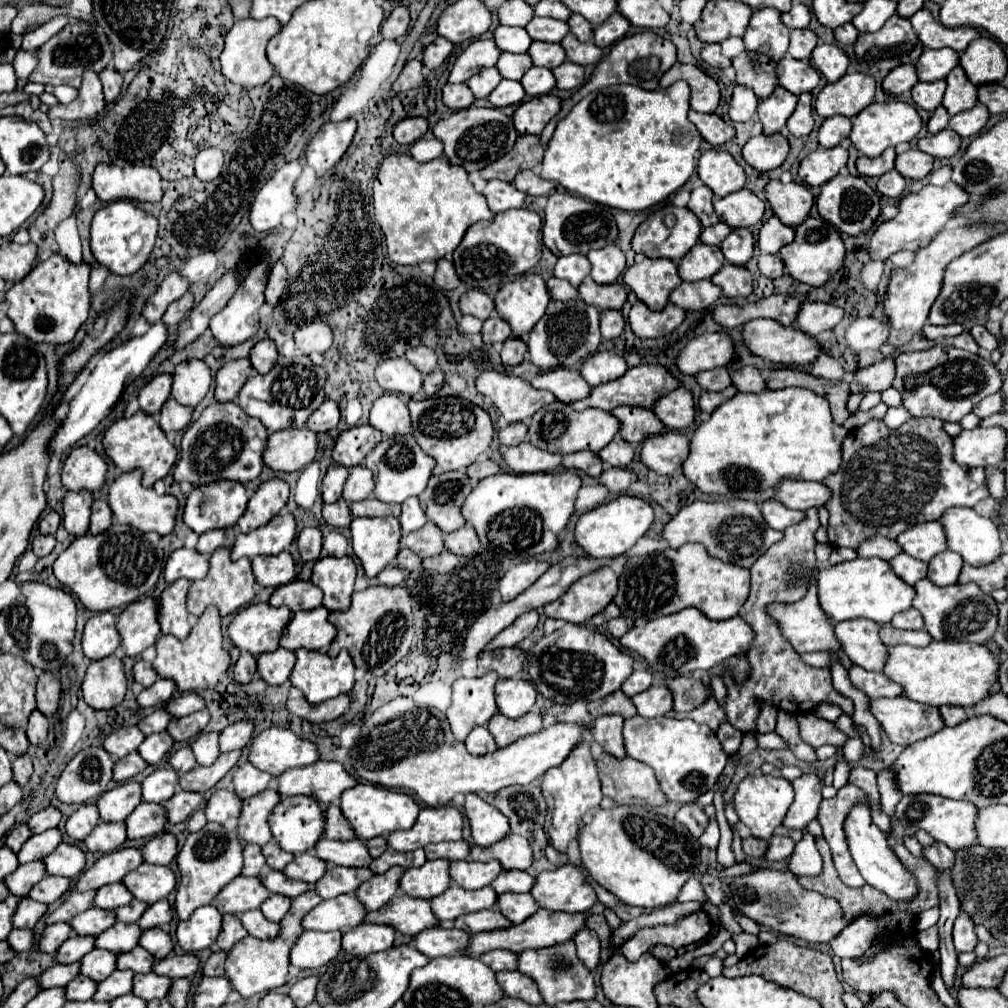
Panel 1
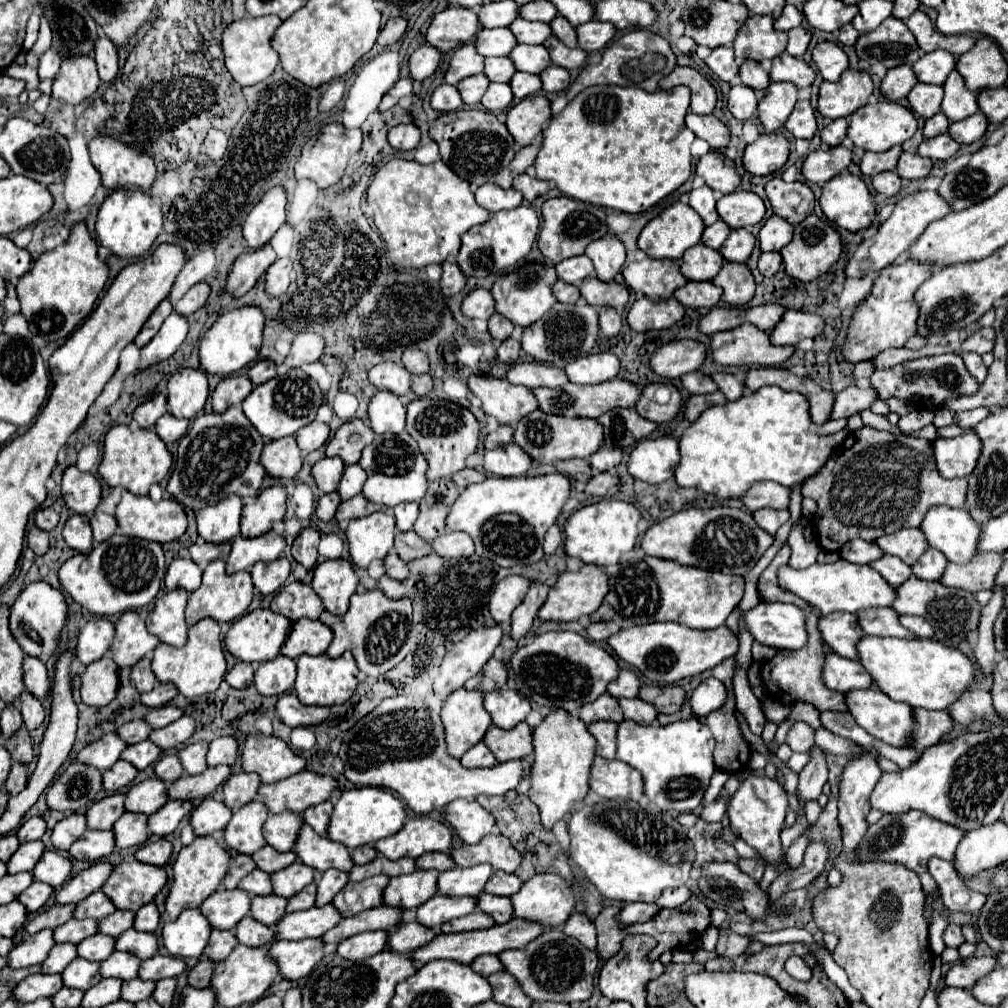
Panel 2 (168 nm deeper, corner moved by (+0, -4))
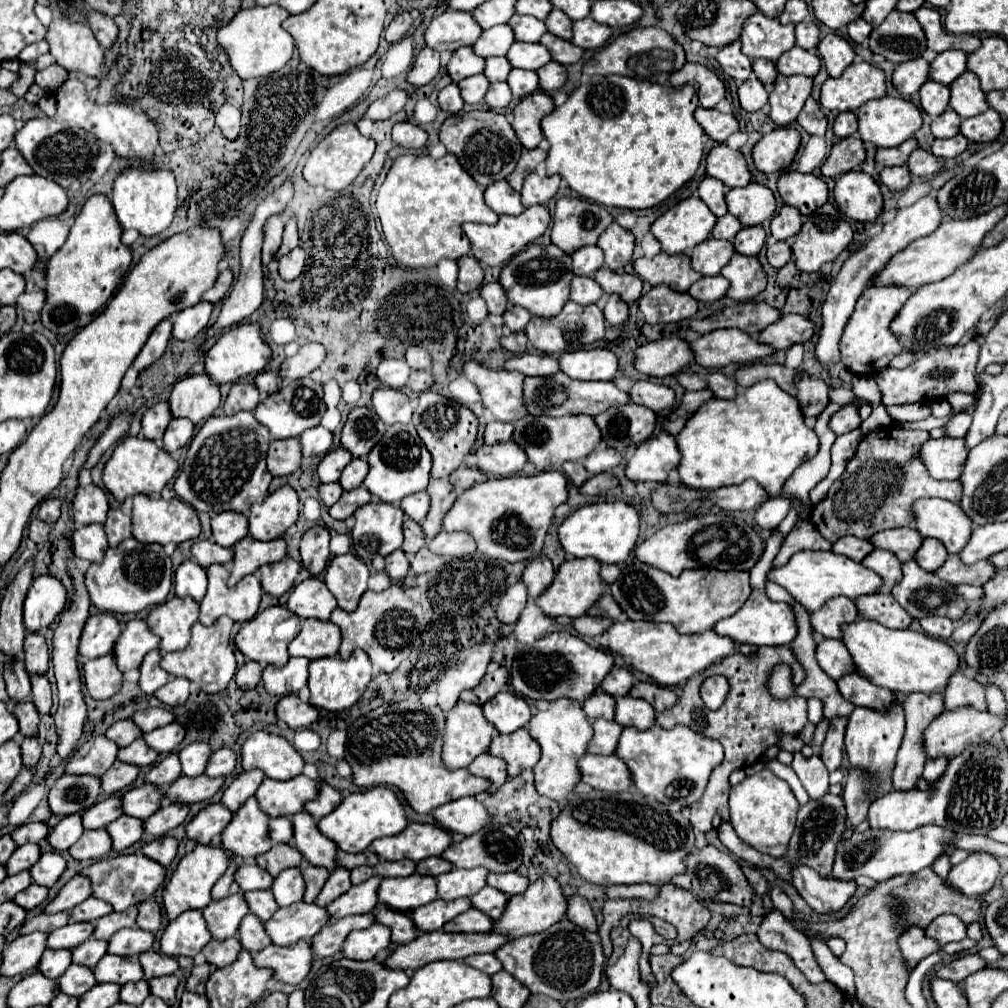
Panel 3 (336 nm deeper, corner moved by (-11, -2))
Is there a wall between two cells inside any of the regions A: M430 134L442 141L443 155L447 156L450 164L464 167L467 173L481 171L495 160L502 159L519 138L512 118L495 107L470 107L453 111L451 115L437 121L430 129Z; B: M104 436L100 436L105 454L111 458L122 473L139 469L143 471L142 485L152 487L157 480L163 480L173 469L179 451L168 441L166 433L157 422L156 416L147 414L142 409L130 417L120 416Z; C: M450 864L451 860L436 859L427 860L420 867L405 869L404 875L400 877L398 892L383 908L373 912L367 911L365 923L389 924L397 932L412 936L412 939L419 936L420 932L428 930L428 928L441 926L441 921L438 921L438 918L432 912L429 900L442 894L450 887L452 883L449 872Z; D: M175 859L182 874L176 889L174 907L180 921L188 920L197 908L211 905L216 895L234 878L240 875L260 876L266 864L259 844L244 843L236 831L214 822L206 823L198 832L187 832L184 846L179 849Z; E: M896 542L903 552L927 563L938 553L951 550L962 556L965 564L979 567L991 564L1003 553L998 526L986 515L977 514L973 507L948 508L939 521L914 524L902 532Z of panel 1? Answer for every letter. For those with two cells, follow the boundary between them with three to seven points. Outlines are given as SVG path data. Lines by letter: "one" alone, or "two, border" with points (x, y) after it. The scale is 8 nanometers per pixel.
A: one
B: one
C: two, border (398, 892), (400, 891), (414, 897), (422, 897), (428, 901)
D: two, border (244, 843), (242, 845), (242, 874)
E: two, border (938, 522), (945, 532), (946, 546), (949, 549)

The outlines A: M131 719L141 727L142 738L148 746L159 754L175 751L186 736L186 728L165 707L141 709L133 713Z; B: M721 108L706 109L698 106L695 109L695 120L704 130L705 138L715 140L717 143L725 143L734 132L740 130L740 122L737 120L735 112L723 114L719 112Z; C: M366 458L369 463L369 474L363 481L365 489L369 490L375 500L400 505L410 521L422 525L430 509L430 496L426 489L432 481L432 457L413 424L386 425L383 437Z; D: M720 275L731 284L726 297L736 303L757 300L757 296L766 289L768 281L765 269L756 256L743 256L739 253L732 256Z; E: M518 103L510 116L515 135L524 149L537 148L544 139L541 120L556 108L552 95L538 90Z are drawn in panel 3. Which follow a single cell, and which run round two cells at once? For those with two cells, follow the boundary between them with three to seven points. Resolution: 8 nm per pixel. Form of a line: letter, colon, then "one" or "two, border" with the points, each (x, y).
A: two, border (175, 721), (173, 720), (164, 726), (156, 727), (144, 733)
B: one
C: two, border (425, 490), (410, 493), (400, 504)
D: one
E: one

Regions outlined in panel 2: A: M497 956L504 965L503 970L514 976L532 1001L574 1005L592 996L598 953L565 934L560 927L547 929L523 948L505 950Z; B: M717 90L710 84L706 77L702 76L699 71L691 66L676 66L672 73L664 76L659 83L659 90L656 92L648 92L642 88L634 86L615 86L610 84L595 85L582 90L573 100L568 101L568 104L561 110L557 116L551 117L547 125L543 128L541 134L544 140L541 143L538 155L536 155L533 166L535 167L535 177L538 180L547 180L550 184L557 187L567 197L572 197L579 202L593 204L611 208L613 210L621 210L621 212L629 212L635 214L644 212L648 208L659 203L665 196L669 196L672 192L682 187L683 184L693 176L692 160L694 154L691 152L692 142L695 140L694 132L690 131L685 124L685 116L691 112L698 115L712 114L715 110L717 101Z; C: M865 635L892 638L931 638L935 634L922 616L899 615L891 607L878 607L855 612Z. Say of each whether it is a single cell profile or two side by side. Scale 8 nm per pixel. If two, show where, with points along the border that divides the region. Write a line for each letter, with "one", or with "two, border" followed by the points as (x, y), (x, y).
A: one
B: two, border (659, 89), (669, 89), (681, 84), (685, 85), (690, 91), (690, 111)
C: two, border (899, 615), (898, 622), (917, 636)

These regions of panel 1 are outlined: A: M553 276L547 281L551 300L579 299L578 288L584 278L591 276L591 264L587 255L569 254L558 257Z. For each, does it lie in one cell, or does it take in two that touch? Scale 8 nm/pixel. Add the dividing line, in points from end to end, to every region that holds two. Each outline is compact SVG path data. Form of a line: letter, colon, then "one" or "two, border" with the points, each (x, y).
A: two, border (554, 277), (565, 279), (577, 289)

